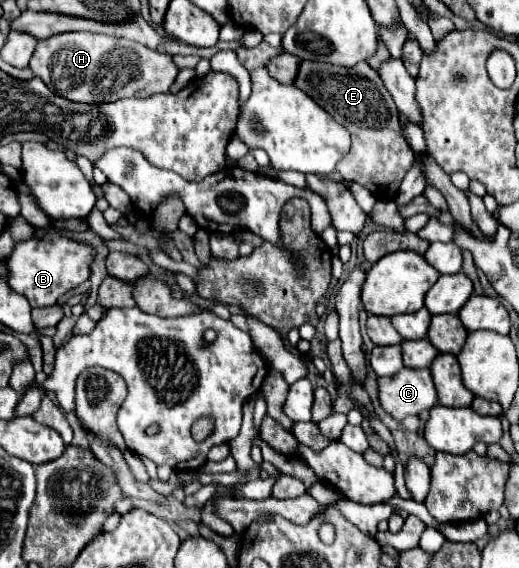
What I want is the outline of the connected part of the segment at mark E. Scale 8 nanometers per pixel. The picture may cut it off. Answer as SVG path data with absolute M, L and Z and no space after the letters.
M303 61L295 79L295 87L309 93L337 123L341 123L353 139L351 151L337 163L337 173L345 181L355 181L369 189L377 199L393 199L401 179L411 167L411 151L399 131L397 107L385 89L381 77L367 63L353 67L337 67L331 63Z

